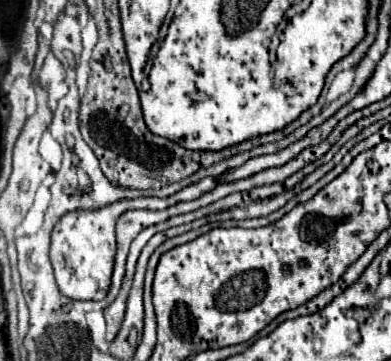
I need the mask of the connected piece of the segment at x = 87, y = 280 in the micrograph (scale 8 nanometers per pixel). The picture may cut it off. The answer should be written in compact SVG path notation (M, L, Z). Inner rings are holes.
M215 177L201 179L199 183L193 183L167 199L159 199L159 197L121 199L121 201L115 201L115 203L99 207L99 209L91 209L91 211L77 209L77 211L65 213L53 227L51 255L49 255L59 291L69 299L83 299L83 301L103 299L111 285L113 259L115 259L115 221L119 219L119 215L123 215L129 209L167 209L179 201L197 199L217 185L211 181L215 181Z

